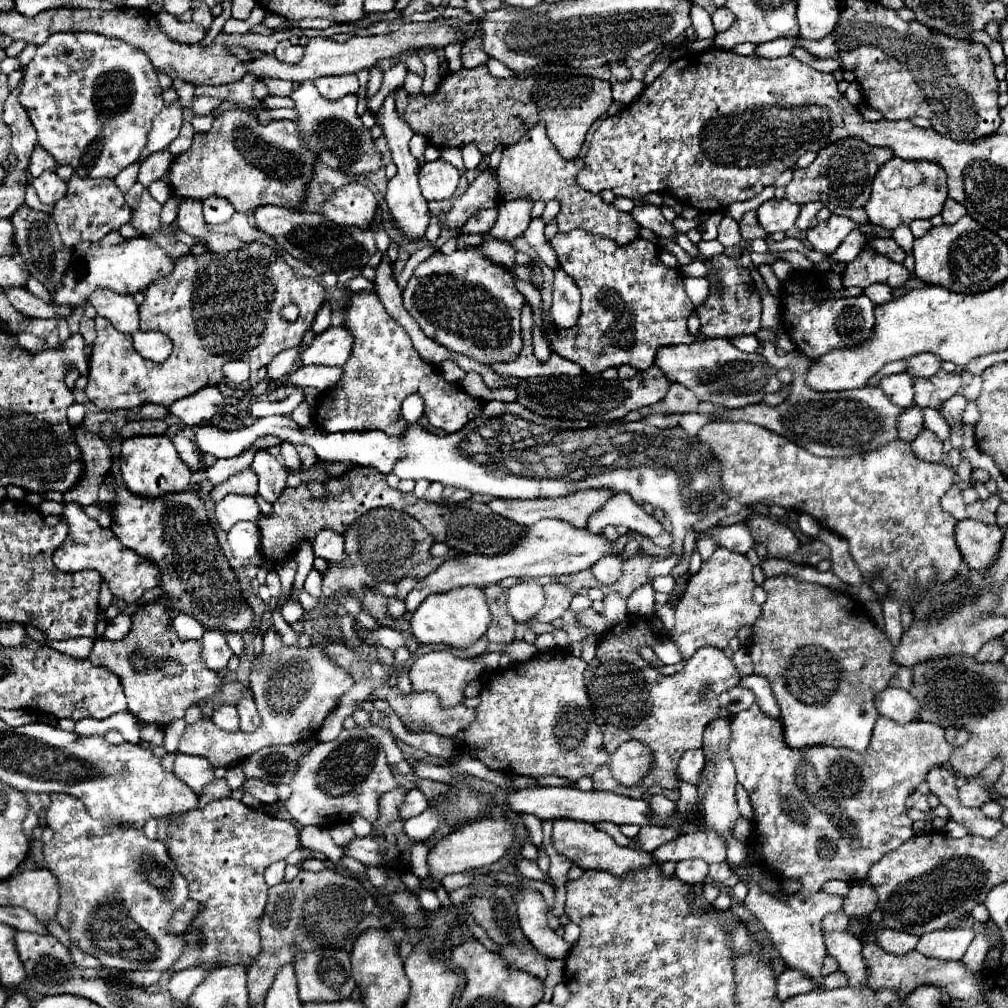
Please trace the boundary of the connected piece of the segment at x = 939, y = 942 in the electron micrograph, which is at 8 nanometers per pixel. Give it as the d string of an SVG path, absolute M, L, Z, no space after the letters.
M943 928L923 934L917 942L917 950L929 958L961 960L973 940L971 928Z

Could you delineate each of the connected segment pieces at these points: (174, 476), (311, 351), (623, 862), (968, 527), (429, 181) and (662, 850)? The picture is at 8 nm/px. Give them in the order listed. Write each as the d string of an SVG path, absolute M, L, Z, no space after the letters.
M133 436L121 442L121 478L125 486L141 496L141 498L161 498L167 494L177 494L185 492L189 486L191 470L189 466L181 460L177 450L173 448L171 440L167 436Z
M331 326L319 334L301 354L301 364L323 364L323 366L343 366L351 356L355 338L343 326Z
M559 818L559 820L551 820L551 822L553 822L551 836L553 836L555 850L559 854L567 856L569 860L573 860L583 870L611 870L613 874L621 876L627 870L653 864L653 860L649 860L649 852L639 852L639 850L631 850L631 848L615 844L615 840L609 834L593 828L593 824L589 824L589 822L567 820L567 818Z
M961 520L955 526L957 546L969 568L985 572L995 560L997 548L1001 544L1003 530L999 526L989 526L977 520Z
M445 160L425 162L419 168L419 186L425 200L445 200L451 198L459 184L459 170Z
M691 832L677 836L671 842L665 842L663 846L655 848L651 852L653 860L663 864L663 862L679 862L687 858L701 858L707 864L723 862L725 860L725 844L713 836L713 832Z

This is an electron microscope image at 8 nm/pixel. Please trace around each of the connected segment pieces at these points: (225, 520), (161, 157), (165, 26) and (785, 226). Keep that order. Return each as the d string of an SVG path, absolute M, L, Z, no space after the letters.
M229 494L225 496L217 506L215 506L215 524L219 530L229 532L235 522L241 520L257 520L261 514L257 502L253 496L239 496L239 494Z
M161 150L161 152L147 156L147 160L139 168L137 182L147 188L153 180L160 179L167 172L171 162L173 162L173 154L169 150Z
M165 10L157 14L157 20L161 24L161 30L179 44L197 44L205 36L205 28L201 28L195 22L179 22L175 16L167 14Z
M771 198L757 208L757 218L763 230L773 234L773 232L791 230L799 218L799 212L801 212L801 206L797 206L795 202L789 202L787 198L781 198L781 200Z

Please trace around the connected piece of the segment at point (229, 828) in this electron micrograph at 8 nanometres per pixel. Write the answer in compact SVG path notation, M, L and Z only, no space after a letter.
M221 798L209 802L205 808L195 808L185 816L185 820L177 820L177 824L167 826L167 848L177 864L179 872L189 884L189 898L201 902L199 916L191 922L185 932L185 956L173 966L173 972L189 968L197 964L197 960L221 960L223 966L253 962L259 952L259 918L267 904L267 884L263 880L263 872L277 860L283 860L289 852L299 848L299 832L289 820L273 818L265 812L255 812L239 800Z

